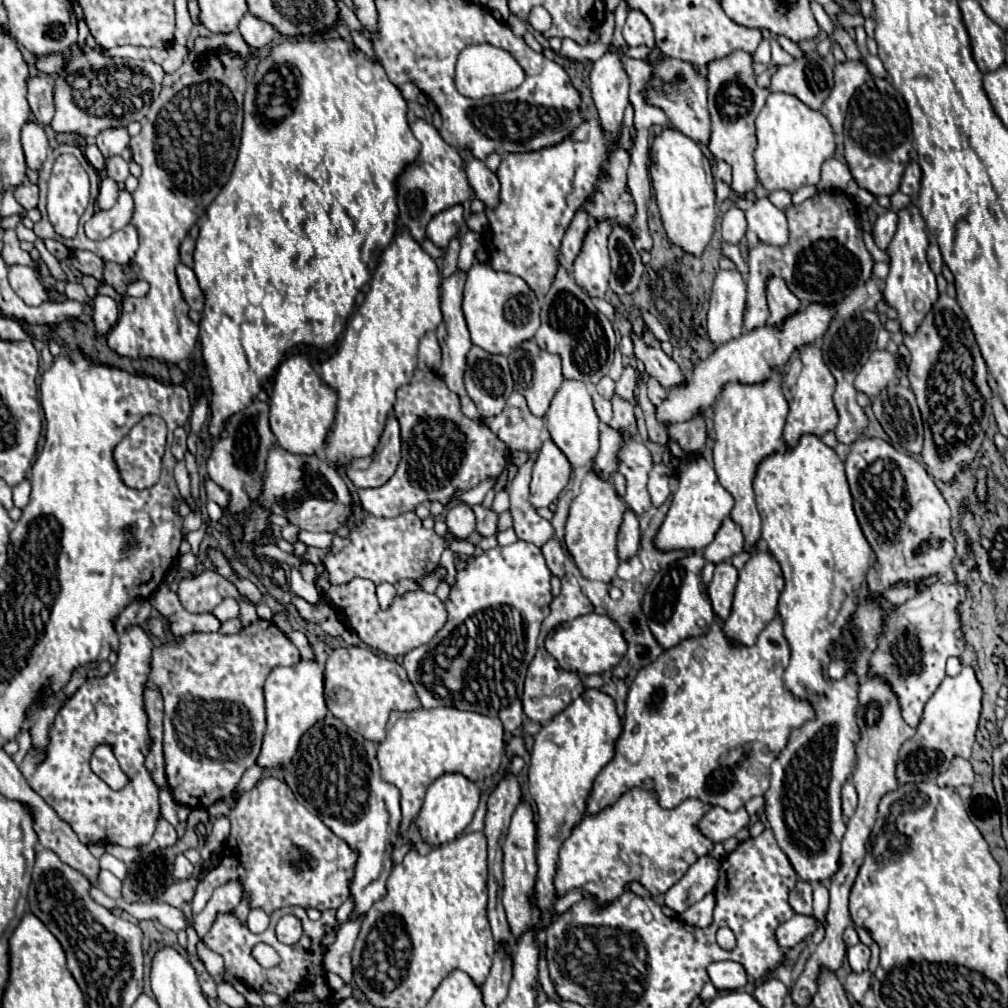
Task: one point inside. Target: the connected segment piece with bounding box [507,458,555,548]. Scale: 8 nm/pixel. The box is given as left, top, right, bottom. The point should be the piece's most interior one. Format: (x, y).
(528, 525)

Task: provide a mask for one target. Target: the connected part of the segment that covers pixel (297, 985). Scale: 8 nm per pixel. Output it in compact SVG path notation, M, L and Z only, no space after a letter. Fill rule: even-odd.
M293 906L293 908L281 908L281 910L273 912L273 914L271 914L271 924L269 924L269 928L267 928L263 934L251 934L249 928L241 926L241 924L237 922L237 918L229 912L229 914L219 914L219 918L217 918L215 924L211 926L211 930L209 930L209 934L203 938L203 942L205 942L211 950L215 950L217 954L221 954L221 956L225 958L225 968L227 968L231 974L235 974L239 980L243 980L249 988L253 988L253 990L263 990L263 992L275 992L277 996L281 996L281 998L283 998L287 1004L291 1004L291 1006L295 1006L295 1002L297 1002L297 1004L313 1004L313 1002L329 1000L329 998L333 996L333 990L329 988L329 984L327 984L327 980L325 980L325 968L323 968L323 962L321 962L321 960L323 960L323 954L325 954L325 948L323 948L321 940L323 940L325 932L331 930L331 926L335 926L335 910L323 912L321 920L313 922L313 920L307 918L307 914L305 914L303 908ZM285 914L293 914L293 916L299 918L305 936L309 938L309 950L301 948L299 944L297 944L297 946L285 946L285 944L281 944L281 942L277 940L277 936L275 936L275 926L277 926L279 918L285 916ZM257 942L267 942L267 944L271 944L271 946L277 950L277 954L281 956L281 964L277 964L277 966L273 966L273 968L263 968L263 966L251 956L251 948L253 948Z

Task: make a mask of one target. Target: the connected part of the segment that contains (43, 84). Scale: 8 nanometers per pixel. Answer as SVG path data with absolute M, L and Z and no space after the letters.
M35 76L27 80L27 100L31 106L31 112L39 124L49 124L55 114L53 104L53 84L47 76Z

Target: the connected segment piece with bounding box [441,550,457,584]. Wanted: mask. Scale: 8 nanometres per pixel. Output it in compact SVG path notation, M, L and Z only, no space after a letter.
M443 550L443 556L441 556L441 564L447 568L449 576L447 576L447 584L453 584L455 582L455 564L453 564L453 556L451 556L451 550Z

